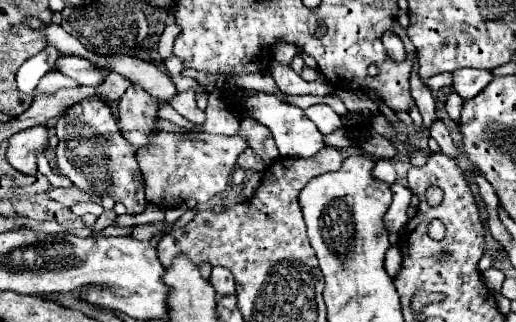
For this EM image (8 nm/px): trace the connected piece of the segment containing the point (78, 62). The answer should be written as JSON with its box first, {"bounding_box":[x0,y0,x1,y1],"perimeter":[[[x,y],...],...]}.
{"bounding_box":[55,56,103,86],"perimeter":[[[59,56],[55,62],[55,70],[61,74],[77,80],[83,86],[101,86],[103,84],[103,72],[95,68],[89,60],[77,58],[77,56]]]}

